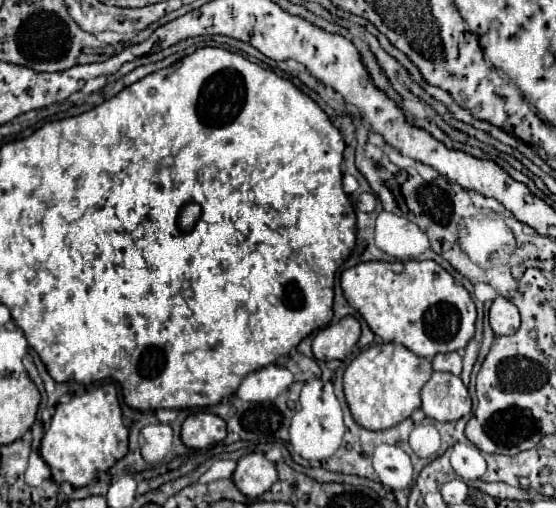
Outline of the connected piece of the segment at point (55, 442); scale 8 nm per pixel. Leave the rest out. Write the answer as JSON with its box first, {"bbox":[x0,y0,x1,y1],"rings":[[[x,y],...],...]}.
{"bbox":[40,383,128,487],"rings":[[[102,383],[98,387],[88,389],[80,397],[72,397],[68,403],[58,403],[52,423],[44,433],[40,445],[40,457],[50,467],[52,481],[58,485],[70,483],[72,487],[86,487],[92,479],[96,479],[98,473],[108,471],[118,459],[122,459],[126,451],[128,451],[128,429],[124,427],[122,421],[122,409],[118,403],[118,391],[114,383]]]}

